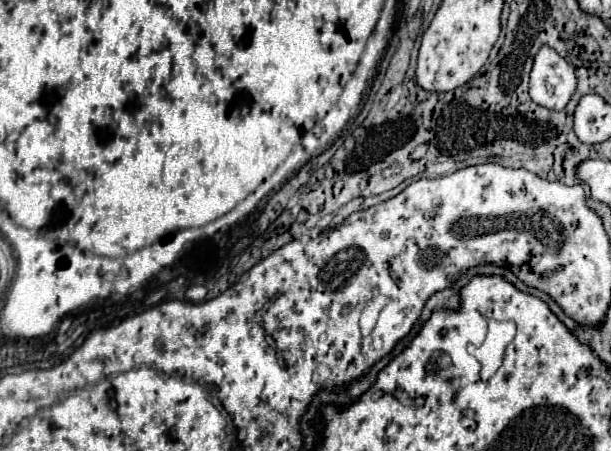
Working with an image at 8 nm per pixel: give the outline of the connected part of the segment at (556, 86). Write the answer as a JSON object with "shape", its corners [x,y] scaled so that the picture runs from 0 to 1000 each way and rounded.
{"shape":[[[889,100],[876,122],[866,211],[869,220],[895,242],[921,242],[941,206],[941,153],[899,100]]]}

